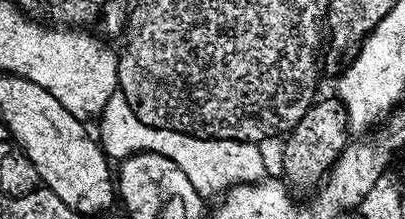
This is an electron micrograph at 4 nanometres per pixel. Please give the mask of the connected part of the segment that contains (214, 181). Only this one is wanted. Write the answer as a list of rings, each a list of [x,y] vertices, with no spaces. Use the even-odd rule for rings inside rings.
[[[118,91],[106,103],[100,113],[97,124],[99,124],[97,137],[100,146],[110,160],[122,161],[126,157],[142,152],[165,155],[166,158],[173,159],[177,163],[177,167],[181,167],[181,171],[185,171],[185,175],[189,175],[189,183],[193,183],[193,187],[205,199],[211,199],[211,196],[214,198],[216,195],[230,189],[233,185],[245,185],[252,181],[260,180],[264,176],[263,153],[259,150],[262,148],[258,144],[250,141],[214,141],[208,137],[190,137],[187,133],[169,131],[167,128],[155,128],[152,125],[147,125],[141,122],[141,119],[138,119],[132,109],[132,105],[128,101],[128,97]]]

